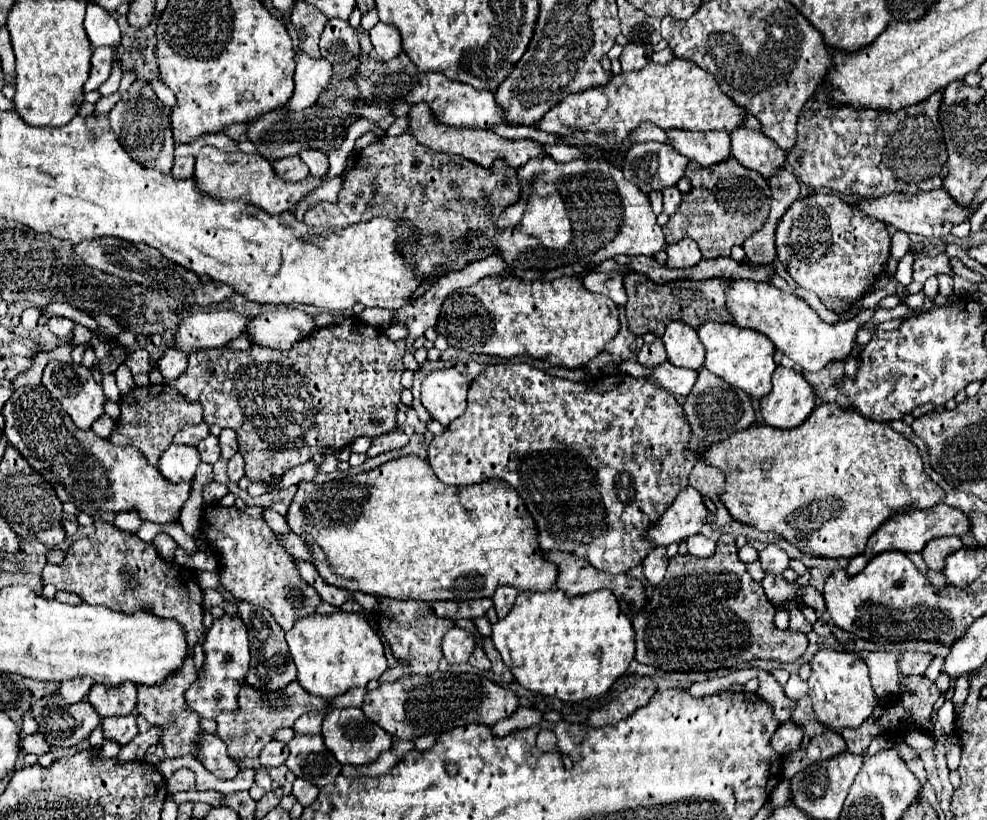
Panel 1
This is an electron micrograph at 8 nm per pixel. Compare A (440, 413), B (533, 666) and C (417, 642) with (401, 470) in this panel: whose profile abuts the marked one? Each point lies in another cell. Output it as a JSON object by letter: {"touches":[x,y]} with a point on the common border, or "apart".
{"A":"apart","B":{"touches":[537,591]},"C":{"touches":[404,599]}}

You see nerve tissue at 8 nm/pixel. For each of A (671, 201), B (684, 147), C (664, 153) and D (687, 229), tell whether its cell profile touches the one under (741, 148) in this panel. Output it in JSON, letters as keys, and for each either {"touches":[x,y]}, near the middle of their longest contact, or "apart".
{"A":"apart","B":{"touches":[730,144]},"C":"apart","D":{"touches":[748,168]}}

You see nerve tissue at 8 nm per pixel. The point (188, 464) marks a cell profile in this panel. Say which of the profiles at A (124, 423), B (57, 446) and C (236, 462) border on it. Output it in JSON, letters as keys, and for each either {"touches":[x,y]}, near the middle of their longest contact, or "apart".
{"A":{"touches":[161,453]},"B":{"touches":[169,479]},"C":"apart"}

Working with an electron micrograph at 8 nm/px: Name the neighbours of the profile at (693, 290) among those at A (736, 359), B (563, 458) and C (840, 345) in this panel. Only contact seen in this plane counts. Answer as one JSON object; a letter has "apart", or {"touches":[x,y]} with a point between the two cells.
{"A":{"touches":[714,321]},"B":"apart","C":{"touches":[726,302]}}

